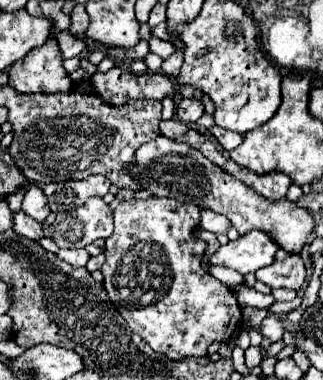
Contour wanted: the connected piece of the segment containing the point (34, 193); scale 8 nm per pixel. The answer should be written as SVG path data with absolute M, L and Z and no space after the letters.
M36 184L28 186L24 202L22 202L22 210L28 216L32 216L36 222L44 222L46 220L46 216L50 214L50 206L48 206L46 194L42 192L40 186L36 186Z

